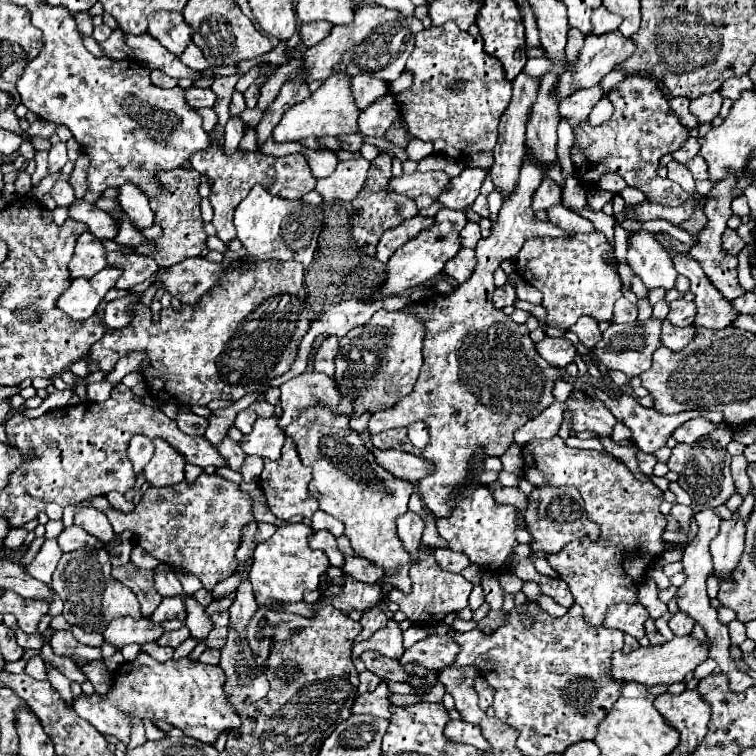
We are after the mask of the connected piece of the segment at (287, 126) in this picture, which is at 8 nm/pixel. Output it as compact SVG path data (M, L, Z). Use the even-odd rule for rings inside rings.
M335 73L335 77L329 77L309 99L287 109L279 125L273 129L271 137L275 143L287 143L287 141L301 141L307 137L351 135L351 133L359 133L357 119L359 119L359 109L353 101L349 77L343 77L343 73Z

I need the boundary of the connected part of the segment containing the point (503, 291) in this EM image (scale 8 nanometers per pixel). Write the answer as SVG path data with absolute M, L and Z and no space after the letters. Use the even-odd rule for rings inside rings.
M507 281L503 287L497 287L495 293L493 293L493 305L497 309L503 309L507 305L513 305L515 303L515 283Z

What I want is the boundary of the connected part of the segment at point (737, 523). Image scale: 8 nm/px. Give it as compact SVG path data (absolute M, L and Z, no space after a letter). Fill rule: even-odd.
M733 513L731 521L723 521L721 531L711 541L711 555L713 555L713 573L725 581L731 581L731 573L739 565L743 553L743 535L745 535L745 521L747 517L739 517Z

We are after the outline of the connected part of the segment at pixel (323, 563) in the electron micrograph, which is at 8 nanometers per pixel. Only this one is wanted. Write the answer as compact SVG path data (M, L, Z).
M285 523L263 543L255 547L253 567L249 579L253 583L253 593L259 605L289 605L303 601L305 591L319 589L319 577L327 571L329 561L323 553L309 547L307 537L311 527L303 523Z

